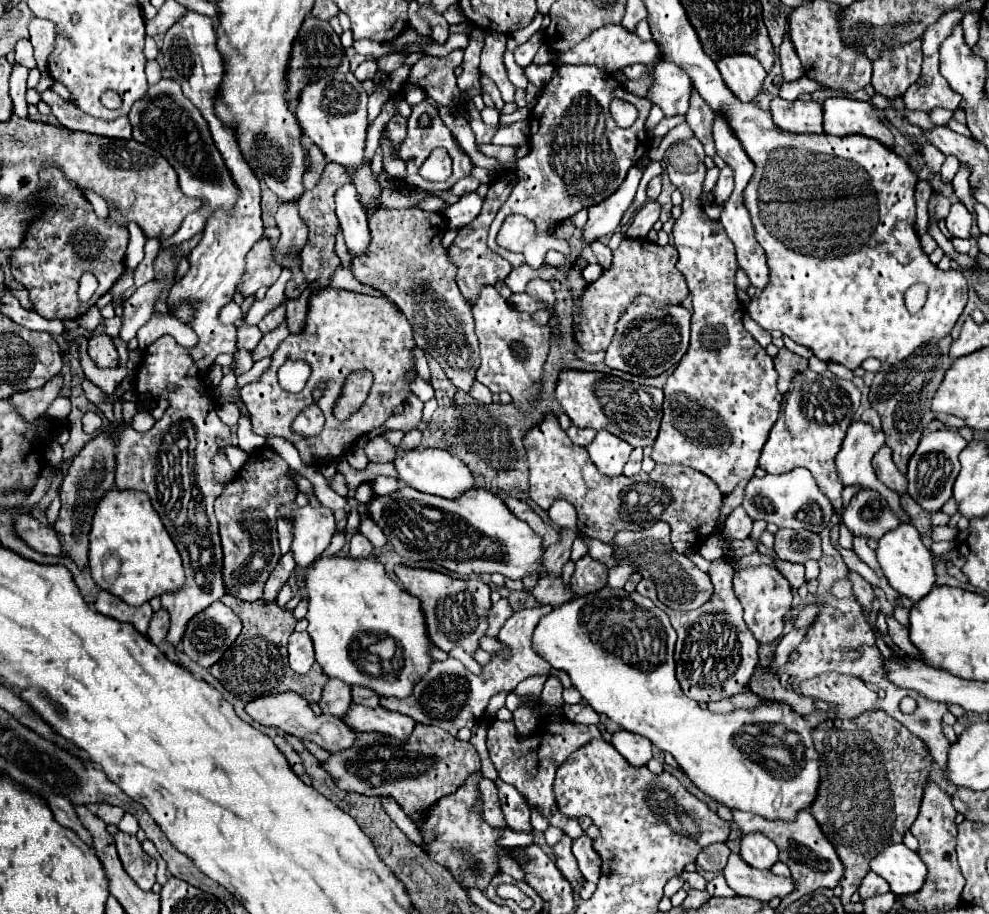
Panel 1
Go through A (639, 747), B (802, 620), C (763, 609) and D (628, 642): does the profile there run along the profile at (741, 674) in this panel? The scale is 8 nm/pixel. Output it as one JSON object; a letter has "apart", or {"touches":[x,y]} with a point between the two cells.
{"A":"apart","B":"apart","C":{"touches":[743,610]},"D":{"touches":[674,657]}}

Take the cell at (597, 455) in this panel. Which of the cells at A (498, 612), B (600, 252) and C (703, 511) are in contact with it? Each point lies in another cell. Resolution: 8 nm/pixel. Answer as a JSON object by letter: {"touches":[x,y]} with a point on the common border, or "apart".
{"A":"apart","B":"apart","C":{"touches":[594,462]}}

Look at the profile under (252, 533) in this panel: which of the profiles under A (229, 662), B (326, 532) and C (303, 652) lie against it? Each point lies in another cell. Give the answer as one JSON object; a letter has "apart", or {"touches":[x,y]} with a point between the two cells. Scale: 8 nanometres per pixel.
{"A":{"touches":[241,598]},"B":{"touches":[282,505]},"C":"apart"}

